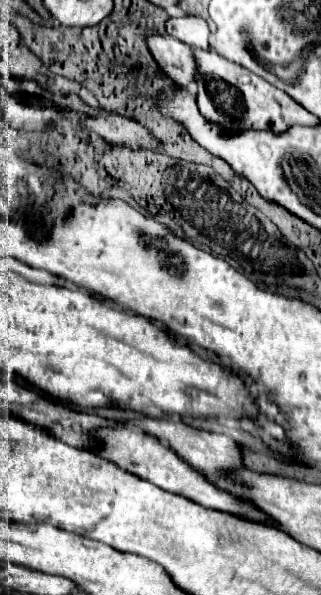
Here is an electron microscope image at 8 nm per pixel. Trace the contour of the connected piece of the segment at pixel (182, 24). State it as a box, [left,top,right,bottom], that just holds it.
[166,16,210,50]

